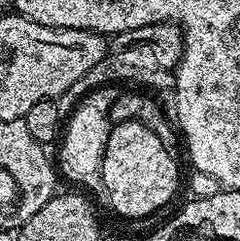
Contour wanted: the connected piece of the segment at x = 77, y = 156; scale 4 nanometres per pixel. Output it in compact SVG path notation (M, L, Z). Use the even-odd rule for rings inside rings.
M116 85L101 86L91 89L83 98L81 98L70 116L65 120L62 134L60 137L60 155L56 157L59 174L64 176L72 183L73 186L86 190L89 194L95 193L96 196L103 198L105 196L105 184L102 183L102 158L106 151L106 142L109 139L109 131L111 129L110 108L117 102L121 95L121 88Z

